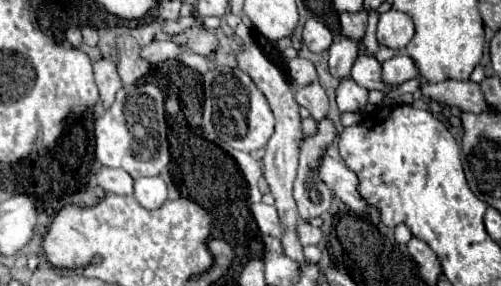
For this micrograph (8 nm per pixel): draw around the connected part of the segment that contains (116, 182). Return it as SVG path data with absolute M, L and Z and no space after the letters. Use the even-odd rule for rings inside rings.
M103 167L97 175L99 187L103 187L105 193L113 195L131 195L133 193L133 179L123 169L107 169Z

